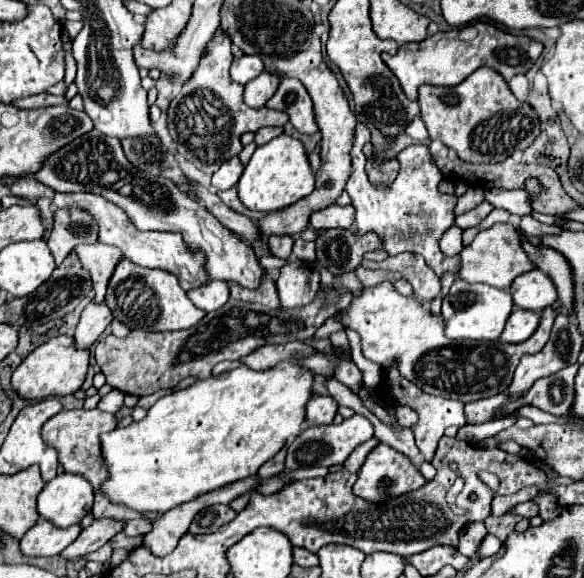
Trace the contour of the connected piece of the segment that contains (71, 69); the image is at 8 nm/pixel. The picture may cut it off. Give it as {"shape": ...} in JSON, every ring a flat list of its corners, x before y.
{"shape":[[62,31,62,41,64,41,64,49,66,49,66,77,64,77,64,83,66,83,66,89,72,85,74,77,76,77,76,61,72,57,72,45,70,45,70,37,66,31]]}

